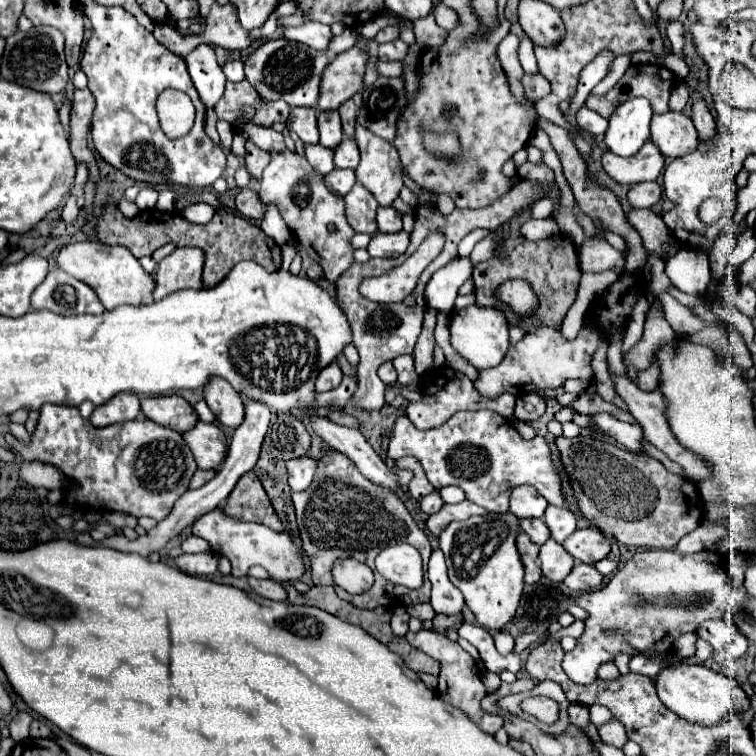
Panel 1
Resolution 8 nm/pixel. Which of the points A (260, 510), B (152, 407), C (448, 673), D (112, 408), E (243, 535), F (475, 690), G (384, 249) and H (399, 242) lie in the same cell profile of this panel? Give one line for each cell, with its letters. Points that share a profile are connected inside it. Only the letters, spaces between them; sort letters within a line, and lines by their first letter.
A
B
C F
D
E
G H

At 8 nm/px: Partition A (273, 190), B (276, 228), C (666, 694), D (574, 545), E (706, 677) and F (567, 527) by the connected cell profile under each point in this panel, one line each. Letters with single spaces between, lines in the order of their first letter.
A
B
C E
D
F

